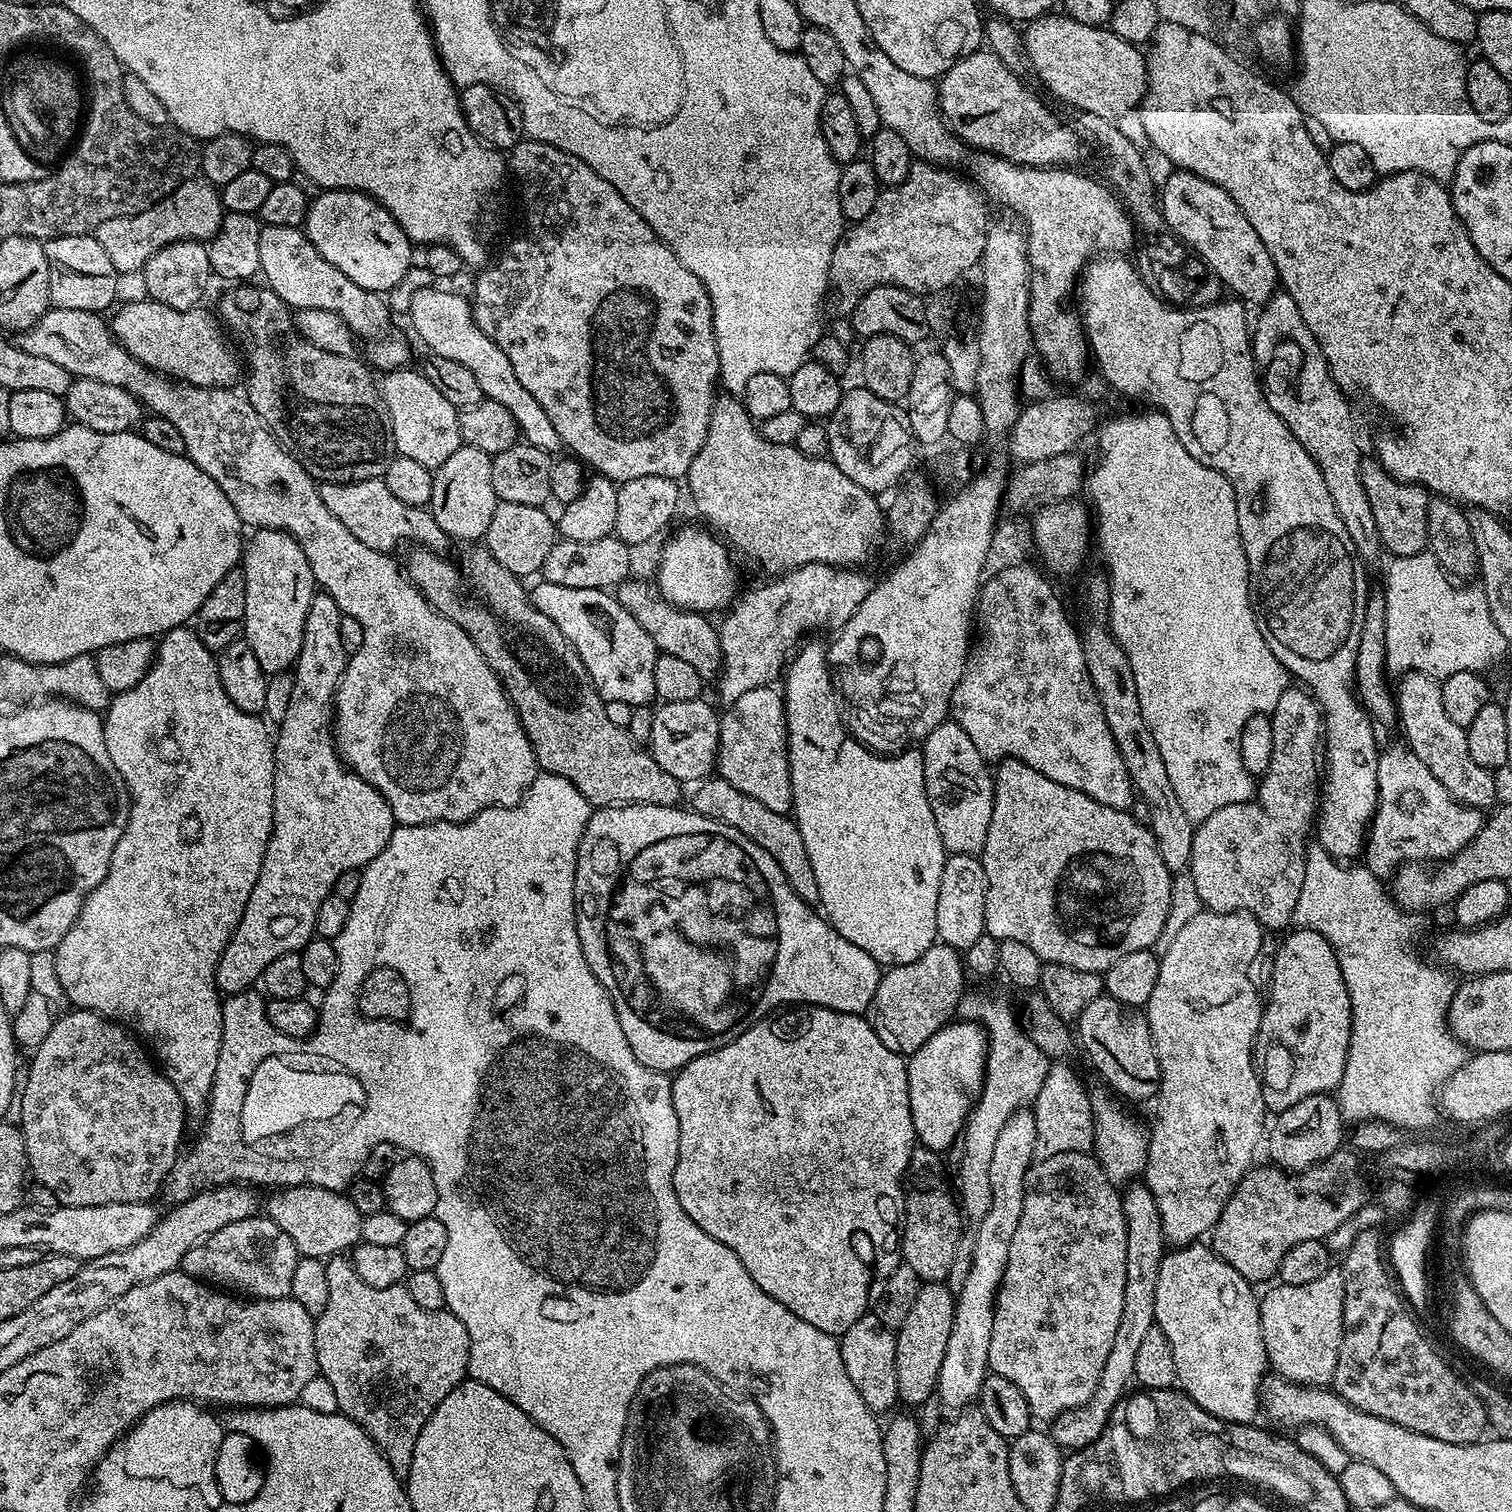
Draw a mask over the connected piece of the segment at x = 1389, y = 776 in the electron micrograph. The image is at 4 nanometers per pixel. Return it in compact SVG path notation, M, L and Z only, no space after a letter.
M1403 743L1381 751L1378 755L1378 798L1376 812L1371 824L1366 828L1366 839L1362 853L1363 867L1370 869L1375 876L1388 878L1405 862L1439 862L1448 860L1458 850L1462 850L1471 840L1476 839L1486 819L1479 808L1470 808L1453 800L1446 786L1426 770L1426 762L1418 758L1411 748Z

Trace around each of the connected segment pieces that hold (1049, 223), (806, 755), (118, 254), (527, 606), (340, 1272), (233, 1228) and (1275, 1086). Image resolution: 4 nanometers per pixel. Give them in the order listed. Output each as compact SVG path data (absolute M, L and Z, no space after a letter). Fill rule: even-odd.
M979 150L973 151L971 153L972 157L968 160L968 172L967 175L971 177L973 181L978 185L981 193L993 205L1005 204L1008 208L1013 208L1015 215L1019 217L1022 221L1025 229L1026 235L1028 237L1028 267L1031 269L1032 273L1028 281L1028 327L1032 329L1032 342L1034 345L1034 352L1036 352L1040 357L1038 357L1039 363L1043 365L1046 369L1049 377L1056 378L1056 376L1061 376L1064 380L1076 380L1084 372L1084 367L1090 364L1090 349L1088 346L1088 337L1084 335L1084 325L1082 323L1081 317L1072 309L1072 304L1068 299L1073 299L1074 293L1078 288L1078 281L1083 273L1085 264L1088 263L1092 258L1088 252L1092 252L1092 248L1096 248L1096 244L1104 244L1104 249L1108 254L1112 254L1112 220L1108 220L1108 224L1104 224L1104 220L1100 220L1100 224L1096 224L1096 204L1108 204L1108 208L1112 208L1112 200L1117 197L1116 193L1108 187L1107 183L1101 182L1099 179L1091 180L1088 176L1083 176L1080 172L1072 172L1071 167L1068 166L1049 166L1047 168L1026 168L1022 164L1015 164L1009 160L1004 160L1000 156L994 156L990 152L981 152Z
M811 640L801 643L789 659L782 676L782 695L788 723L791 815L802 834L802 842L806 842L806 854L818 881L819 907L842 938L854 942L854 946L862 946L877 964L895 966L914 962L914 958L922 958L938 940L938 886L946 859L938 822L934 822L934 810L930 810L926 798L924 754L920 750L877 754L848 731L828 662L828 649L823 643Z
M197 174L194 179L182 182L182 186L175 188L172 193L154 206L133 216L119 216L102 222L102 226L96 228L94 235L96 241L102 246L102 250L106 250L106 258L110 258L110 262L114 262L117 273L139 272L143 269L144 263L167 244L177 244L179 240L199 240L201 242L211 240L212 235L220 229L225 215L226 209L220 200L220 188Z
M472 546L469 548L472 549L470 549L457 564L451 564L446 558L447 555L431 552L429 548L413 547L411 549L412 553L408 556L408 568L406 564L406 575L408 579L412 581L412 585L414 585L442 615L446 618L450 618L450 622L454 622L460 626L462 630L470 636L470 642L474 642L474 646L478 646L482 658L486 658L490 670L494 670L494 674L502 682L504 693L511 698L512 705L516 708L518 718L522 722L522 730L526 730L526 738L530 738L530 746L536 755L537 765L539 765L543 771L549 772L550 774L558 774L562 778L574 782L574 786L578 786L578 790L582 790L584 797L594 806L619 806L622 804L653 804L654 806L679 805L681 803L681 781L676 780L670 774L666 774L666 770L662 770L662 766L658 766L658 762L654 762L651 751L649 751L647 747L637 744L636 741L628 735L625 729L614 726L614 722L610 722L610 718L606 718L605 701L598 694L598 690L594 686L594 682L590 678L590 674L586 670L582 658L574 650L574 646L570 646L566 634L562 634L562 630L558 630L558 626L554 626L554 622L550 622L550 618L546 618L546 614L542 614L542 610L538 610L534 607L530 599L529 589L527 587L523 588L523 586L520 585L523 584L521 577L510 574L510 570L506 570L506 566L502 566L502 562L498 562L488 553L487 547Z
M343 1255L333 1256L326 1263L326 1282L330 1298L326 1298L326 1310L315 1317L314 1350L319 1375L332 1387L335 1407L348 1416L378 1446L378 1450L390 1462L394 1474L407 1477L410 1462L414 1462L414 1446L422 1426L434 1414L438 1402L450 1394L450 1390L464 1383L470 1362L470 1334L453 1312L422 1310L410 1298L403 1283L385 1288L366 1286L356 1272L351 1259Z
M257 1214L242 1222L230 1222L209 1236L199 1248L191 1248L180 1260L180 1268L195 1280L219 1286L232 1294L243 1294L258 1300L291 1297L290 1278L298 1253L294 1242L267 1215Z
M1309 928L1288 934L1272 957L1272 989L1268 996L1266 992L1254 1045L1264 1107L1272 1114L1285 1112L1302 1098L1339 1089L1352 1029L1350 994L1330 942Z

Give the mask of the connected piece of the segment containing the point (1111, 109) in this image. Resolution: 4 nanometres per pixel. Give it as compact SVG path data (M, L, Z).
M1045 14L1037 20L1027 21L1022 32L1022 39L1027 63L1030 68L1032 64L1037 78L1062 103L1069 104L1072 110L1120 118L1116 116L1126 115L1131 108L1133 111L1144 98L1148 87L1148 66L1145 53L1137 45L1126 42L1118 34L1114 34L1111 27L1082 26L1082 22L1074 22L1063 14Z

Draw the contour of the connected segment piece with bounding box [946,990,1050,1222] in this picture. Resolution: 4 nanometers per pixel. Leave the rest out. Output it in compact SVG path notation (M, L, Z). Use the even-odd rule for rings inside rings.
M972 990L965 991L964 997L960 999L956 1007L956 1016L962 1020L974 1021L988 1033L988 1061L984 1067L984 1085L980 1091L980 1097L972 1105L968 1119L964 1122L963 1132L960 1133L956 1143L952 1145L946 1156L946 1168L952 1175L950 1184L958 1197L963 1215L967 1219L969 1216L972 1222L979 1222L982 1218L986 1218L986 1210L990 1210L992 1201L988 1171L990 1170L990 1154L994 1154L994 1142L998 1142L998 1134L1001 1132L1002 1126L1006 1126L1006 1118L1010 1118L1010 1114L1014 1114L1019 1108L1029 1107L1033 1103L1042 1084L1046 1081L1050 1060L1045 1056L1044 1051L1028 1037L1017 1013L1015 1016L1011 1006L996 996L987 996L984 992L972 992Z

